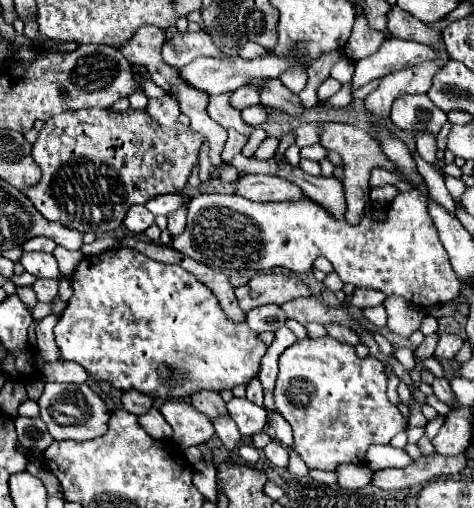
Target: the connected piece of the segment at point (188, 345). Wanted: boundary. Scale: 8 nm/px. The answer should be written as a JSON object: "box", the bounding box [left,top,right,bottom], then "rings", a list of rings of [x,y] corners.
{"box":[54,248,266,398],"rings":[[[134,248],[86,256],[72,274],[74,294],[54,326],[64,360],[78,362],[94,380],[106,380],[120,390],[140,390],[154,398],[188,398],[202,388],[222,392],[246,384],[260,370],[266,344],[244,324],[232,324],[216,296],[196,276],[176,264],[156,262]]]}

